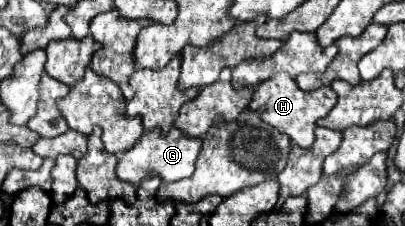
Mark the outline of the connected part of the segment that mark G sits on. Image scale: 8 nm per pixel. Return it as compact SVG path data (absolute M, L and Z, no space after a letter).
M172 127L166 135L162 135L160 131L146 131L132 149L124 151L118 161L116 173L120 179L130 181L134 185L138 185L148 175L160 175L164 181L186 179L194 171L194 161L200 153L200 145L202 139L188 139L188 135L180 135L178 127Z

